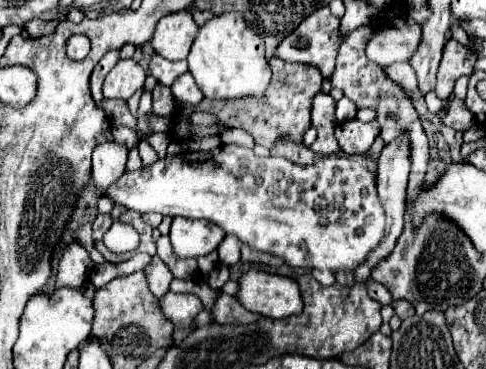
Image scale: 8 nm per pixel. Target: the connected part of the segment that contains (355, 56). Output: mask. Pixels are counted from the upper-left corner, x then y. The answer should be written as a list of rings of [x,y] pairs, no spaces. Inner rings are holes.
[[[361,26],[343,38],[331,84],[335,88],[339,88],[347,98],[351,98],[357,108],[373,108],[377,112],[375,120],[381,126],[381,138],[385,144],[389,144],[391,140],[395,140],[397,136],[403,136],[403,134],[407,134],[411,138],[411,174],[409,174],[409,188],[407,188],[407,200],[411,202],[411,198],[419,196],[419,192],[423,190],[423,178],[425,178],[427,160],[429,160],[427,136],[423,132],[423,126],[419,122],[419,116],[417,116],[411,100],[403,94],[403,90],[395,82],[391,82],[383,74],[379,64],[371,64],[371,60],[367,60],[367,56],[365,56],[365,44],[375,30],[377,28]]]

